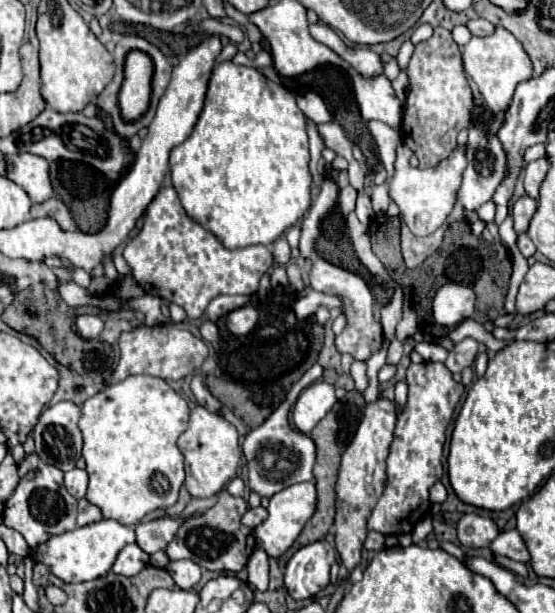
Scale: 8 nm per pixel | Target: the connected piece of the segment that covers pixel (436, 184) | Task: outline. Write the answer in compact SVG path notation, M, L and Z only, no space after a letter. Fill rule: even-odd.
M400 144L396 148L396 162L394 162L394 176L390 178L390 200L398 204L400 214L404 216L406 226L416 234L416 236L428 236L434 230L438 230L446 216L452 212L454 204L456 204L456 192L460 188L462 182L462 174L466 170L466 144L464 146L456 146L452 150L452 154L442 160L438 166L428 168L428 170L420 170L420 168L412 168L410 166L410 156L412 150L404 144Z

